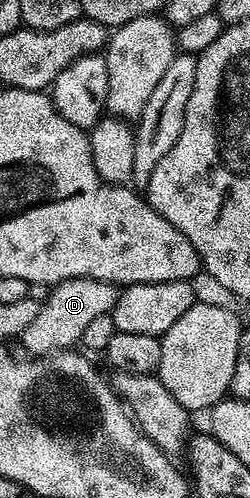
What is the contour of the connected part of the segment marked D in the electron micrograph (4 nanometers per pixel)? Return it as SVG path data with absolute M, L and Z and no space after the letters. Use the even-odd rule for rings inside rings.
M92 278L61 280L49 289L50 297L39 307L36 318L22 331L20 343L31 357L48 356L51 352L65 352L81 341L84 330L100 314L111 314L118 301L120 288L117 284L105 284Z

